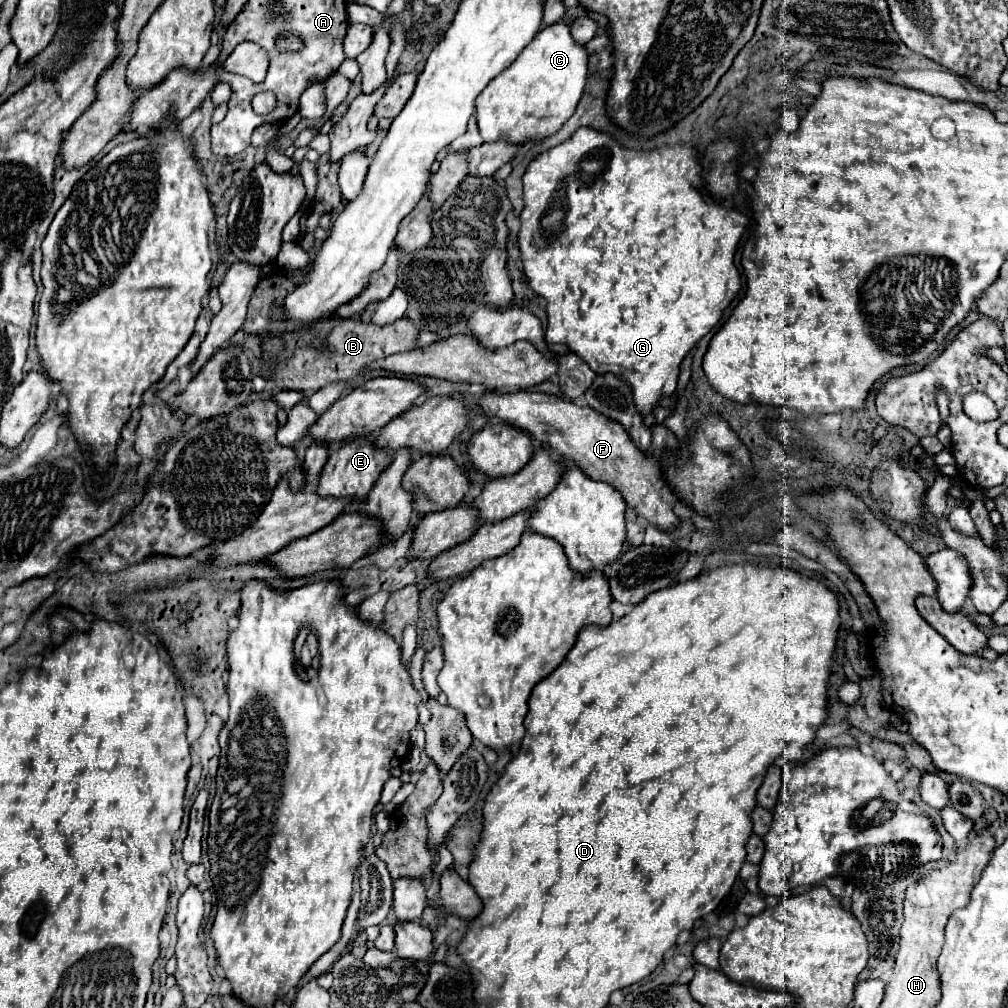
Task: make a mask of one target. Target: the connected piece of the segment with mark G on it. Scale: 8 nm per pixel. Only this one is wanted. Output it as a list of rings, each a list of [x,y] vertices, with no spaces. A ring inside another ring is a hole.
[[[579,128],[569,140],[535,156],[523,176],[525,208],[519,216],[521,220],[519,244],[523,254],[523,272],[525,278],[529,280],[529,288],[547,300],[547,316],[549,316],[547,342],[567,344],[597,374],[613,372],[623,376],[633,388],[635,404],[643,416],[649,410],[653,410],[653,406],[659,402],[661,396],[671,396],[675,392],[681,360],[701,340],[701,336],[705,336],[719,322],[723,310],[729,306],[729,302],[737,296],[741,288],[741,278],[733,264],[733,258],[737,244],[749,226],[749,218],[739,210],[725,208],[719,200],[705,196],[697,186],[693,186],[703,182],[701,170],[703,168],[699,152],[689,150],[689,146],[659,146],[655,150],[629,150],[605,132],[593,128]]]

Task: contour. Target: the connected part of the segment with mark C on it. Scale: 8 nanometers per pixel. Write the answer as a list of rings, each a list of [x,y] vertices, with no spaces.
[[[565,22],[537,32],[519,58],[503,70],[477,96],[477,124],[483,142],[509,138],[511,142],[537,142],[555,134],[575,112],[587,84],[587,48],[573,40]]]

